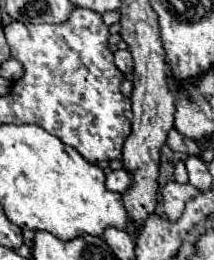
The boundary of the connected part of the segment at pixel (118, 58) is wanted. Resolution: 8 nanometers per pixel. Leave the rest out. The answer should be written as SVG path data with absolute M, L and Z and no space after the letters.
M125 49L125 51L115 51L115 65L121 73L125 75L131 75L133 73L133 57L131 53Z

